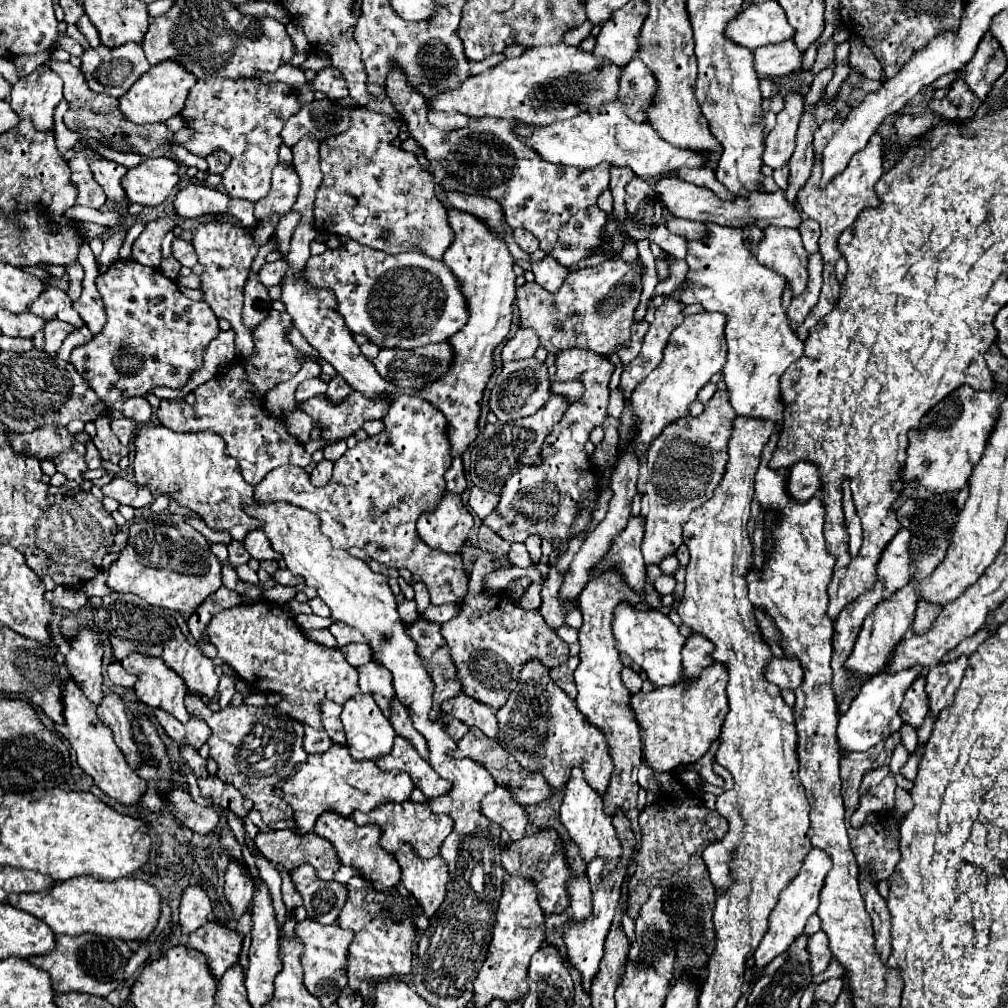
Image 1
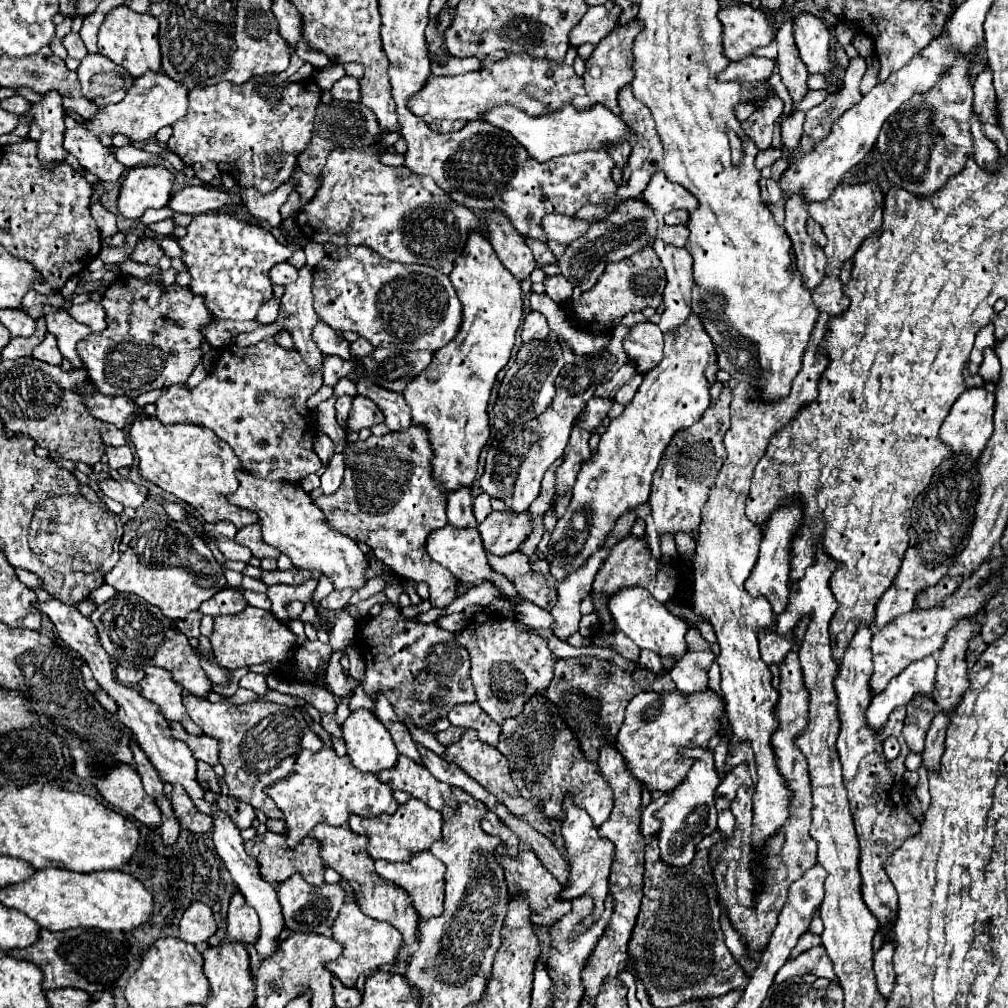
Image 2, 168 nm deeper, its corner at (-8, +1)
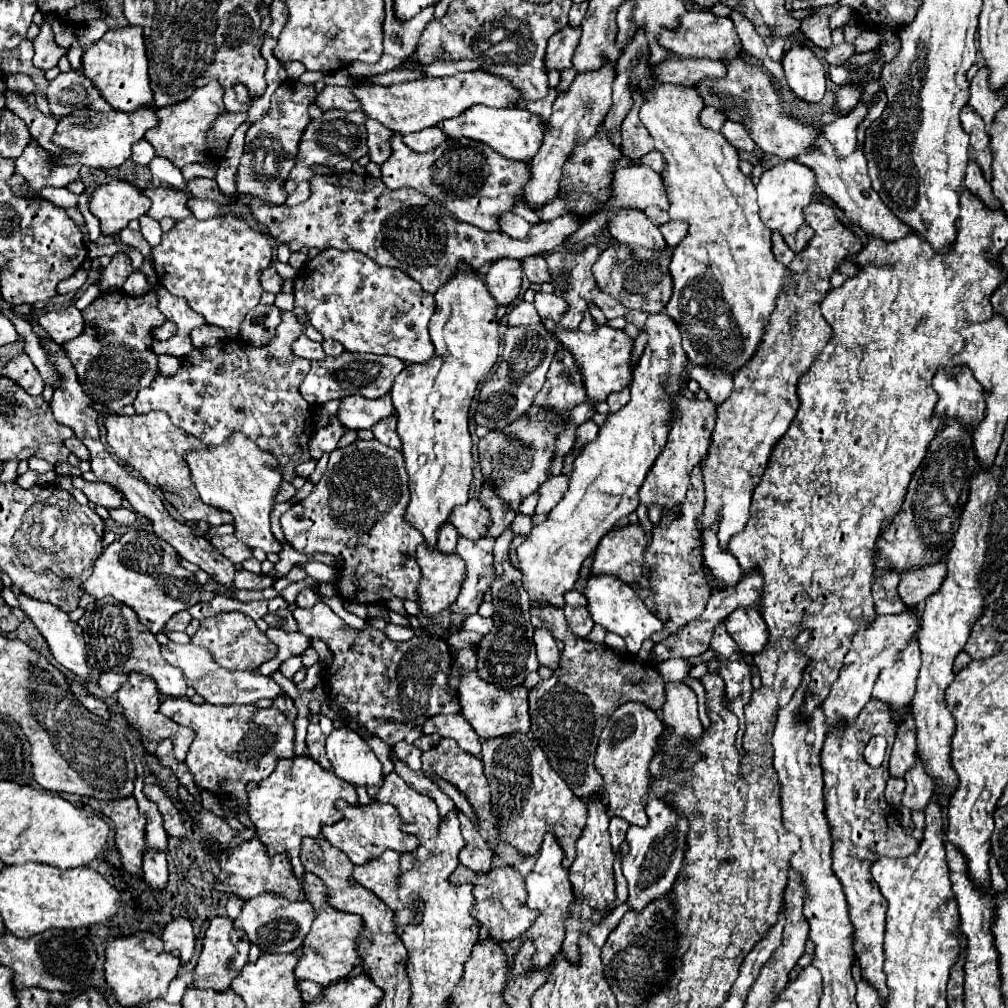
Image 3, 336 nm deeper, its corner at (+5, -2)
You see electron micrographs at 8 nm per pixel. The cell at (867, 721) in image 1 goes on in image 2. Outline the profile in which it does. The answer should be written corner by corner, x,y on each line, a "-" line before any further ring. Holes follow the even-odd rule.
925,657
909,665
901,675
893,677
885,687
885,691
873,695
873,701
865,711
869,729
871,731
883,729
887,725
891,711
906,706
917,693
933,693
935,673
937,661
933,657

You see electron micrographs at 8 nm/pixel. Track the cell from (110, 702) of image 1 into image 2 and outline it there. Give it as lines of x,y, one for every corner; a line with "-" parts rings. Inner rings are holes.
131,739
129,743
131,751
133,751
133,757
135,757
135,767
143,779
143,787
145,791
151,795
151,797
159,797
163,791
165,791
165,783
157,777
157,771
153,769
153,765
149,763
149,759
145,757
145,753
141,751
141,747
137,745
135,739

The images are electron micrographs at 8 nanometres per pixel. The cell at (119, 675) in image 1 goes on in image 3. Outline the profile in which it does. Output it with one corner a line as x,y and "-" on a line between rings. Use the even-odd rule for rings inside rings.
106,672
106,674
100,674
100,678
98,678
98,686
100,686
106,694
114,694
114,692
124,684
124,680
126,680
126,676

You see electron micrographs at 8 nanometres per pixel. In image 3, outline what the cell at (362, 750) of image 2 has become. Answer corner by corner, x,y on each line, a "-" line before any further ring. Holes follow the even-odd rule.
338,728
326,740
332,772
352,786
380,786
382,764
366,740
352,728

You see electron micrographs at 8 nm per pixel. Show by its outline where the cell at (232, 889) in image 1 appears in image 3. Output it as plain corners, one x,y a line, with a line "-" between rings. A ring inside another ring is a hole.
216,916
212,918
206,936
204,936
204,948
198,958
198,964
194,968
194,980
192,984
200,990
214,990
214,992
224,992
230,988
230,982
240,974
240,968
248,962
248,950
250,944
244,936
244,932
236,932
232,928
232,920
226,916

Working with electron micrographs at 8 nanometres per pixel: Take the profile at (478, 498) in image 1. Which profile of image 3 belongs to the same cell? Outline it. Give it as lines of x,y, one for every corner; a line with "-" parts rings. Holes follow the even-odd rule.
468,500
468,504
454,508
448,522
456,528
458,536
464,538
482,538
490,524
490,512
480,500

